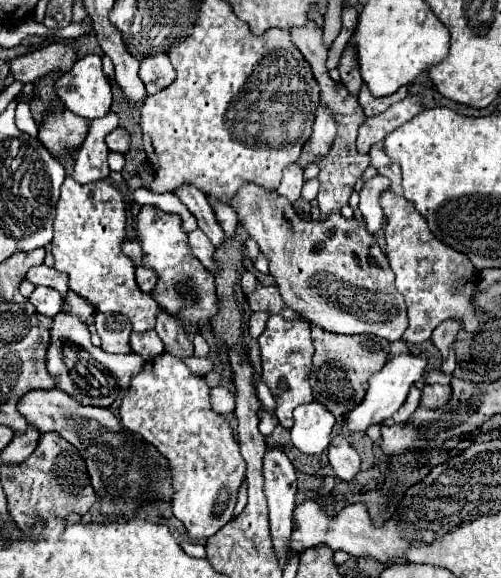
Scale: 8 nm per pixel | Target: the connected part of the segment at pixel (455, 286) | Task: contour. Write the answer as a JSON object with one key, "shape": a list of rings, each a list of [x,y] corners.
{"shape":[[[383,143],[371,147],[369,151],[371,155],[371,167],[377,169],[379,175],[385,175],[391,181],[391,189],[383,193],[381,197],[381,207],[385,211],[385,239],[387,239],[387,257],[391,261],[391,269],[395,273],[395,285],[397,289],[403,293],[405,303],[407,303],[407,315],[409,315],[409,327],[403,335],[403,339],[407,343],[423,343],[431,337],[433,329],[443,323],[445,319],[457,319],[463,321],[463,327],[467,331],[477,331],[477,315],[475,309],[471,305],[471,283],[475,283],[477,271],[475,267],[471,267],[471,261],[467,259],[467,255],[447,247],[445,243],[441,243],[427,227],[427,221],[415,211],[415,207],[411,207],[411,203],[407,203],[407,199],[403,197],[403,187],[401,187],[401,167],[383,151]]]}

